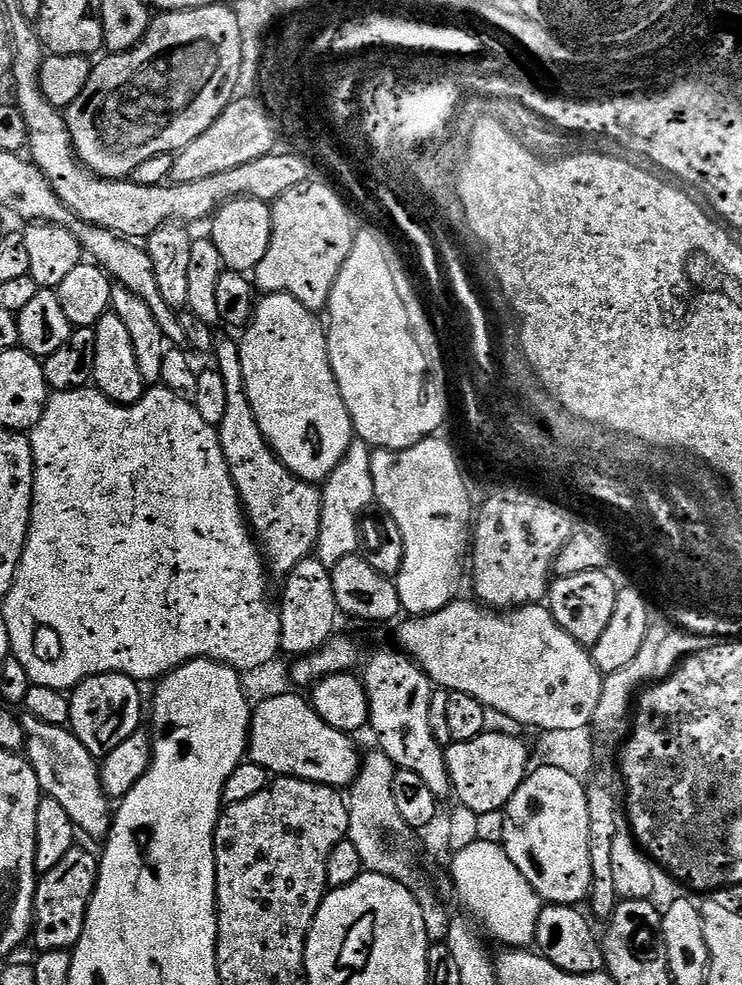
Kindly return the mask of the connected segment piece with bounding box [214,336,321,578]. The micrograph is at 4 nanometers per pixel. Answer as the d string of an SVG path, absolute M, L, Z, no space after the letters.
M224 336L215 341L214 357L216 356L215 371L222 374L222 383L226 386L226 414L218 426L222 454L226 458L226 466L230 470L230 478L236 487L240 498L240 506L244 510L246 523L254 533L255 543L259 545L263 558L267 561L267 571L283 578L298 562L309 559L313 555L319 538L319 518L321 489L317 485L309 484L307 480L300 480L282 463L272 452L270 445L264 440L262 430L252 413L252 407L246 394L246 386L242 378L242 358L240 346L235 339Z

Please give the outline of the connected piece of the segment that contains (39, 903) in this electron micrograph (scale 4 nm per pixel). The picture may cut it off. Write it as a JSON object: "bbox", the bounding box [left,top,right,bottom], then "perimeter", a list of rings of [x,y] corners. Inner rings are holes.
{"bbox":[31,846,100,953],"perimeter":[[[73,846],[54,866],[54,870],[46,870],[36,882],[34,906],[32,907],[31,943],[36,943],[37,953],[50,950],[63,952],[75,948],[78,938],[82,938],[82,926],[86,922],[86,910],[90,906],[90,898],[96,889],[100,861],[97,853],[87,852],[81,846]]]}

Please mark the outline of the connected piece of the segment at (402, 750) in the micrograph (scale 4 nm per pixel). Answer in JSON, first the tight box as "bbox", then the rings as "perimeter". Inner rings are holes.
{"bbox":[362,650,453,798],"perimeter":[[[399,650],[376,652],[364,664],[362,683],[365,691],[368,692],[368,724],[376,735],[377,742],[380,743],[377,744],[379,751],[385,752],[396,763],[397,769],[418,774],[418,778],[426,782],[426,787],[437,798],[451,797],[453,791],[450,774],[446,770],[445,745],[436,741],[430,730],[430,698],[434,685],[426,673],[413,662],[411,656],[405,656]]]}

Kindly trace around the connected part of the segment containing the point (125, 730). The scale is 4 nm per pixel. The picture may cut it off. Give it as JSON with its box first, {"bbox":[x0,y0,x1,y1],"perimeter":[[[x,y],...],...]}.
{"bbox":[68,672,141,758],"perimeter":[[[107,672],[91,676],[76,685],[70,692],[70,718],[68,724],[70,731],[82,742],[82,746],[95,758],[103,758],[114,750],[114,746],[122,746],[126,738],[130,738],[141,727],[140,724],[140,688],[137,681],[131,680],[129,676],[123,676],[117,672]]]}

